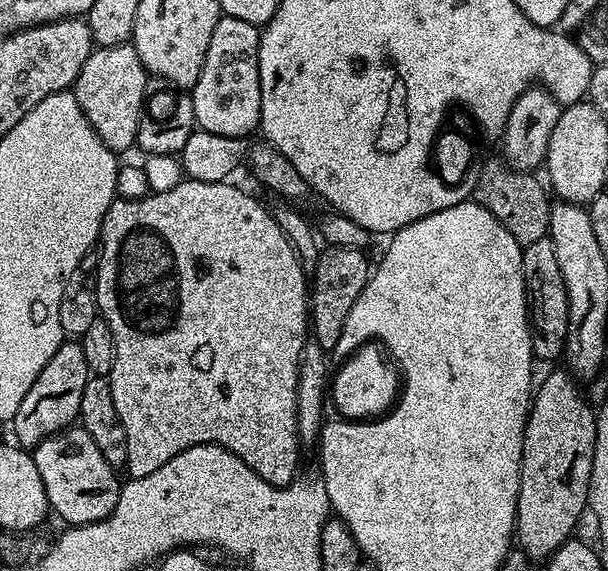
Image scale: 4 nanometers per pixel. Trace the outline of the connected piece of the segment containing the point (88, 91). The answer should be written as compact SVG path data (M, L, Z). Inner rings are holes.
M130 43L115 47L98 47L90 52L84 69L80 69L78 80L72 88L84 117L92 129L115 153L123 153L138 142L138 126L142 120L142 108L148 98L148 72L140 61L136 49Z

